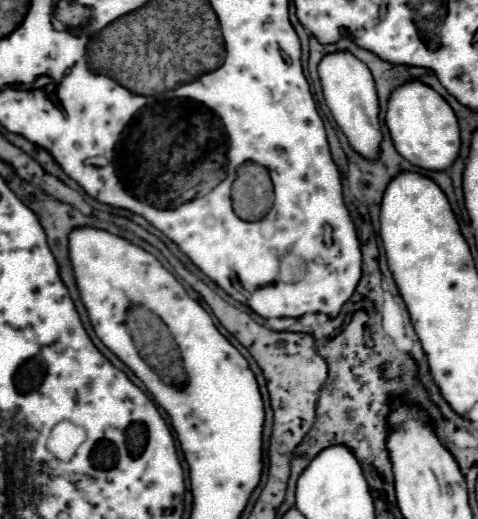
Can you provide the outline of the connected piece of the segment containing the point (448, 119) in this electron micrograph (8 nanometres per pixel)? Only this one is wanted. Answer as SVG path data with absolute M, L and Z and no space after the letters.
M414 80L406 82L388 100L386 126L394 140L396 150L414 166L424 170L442 172L452 166L460 152L460 128L448 102L430 86Z

